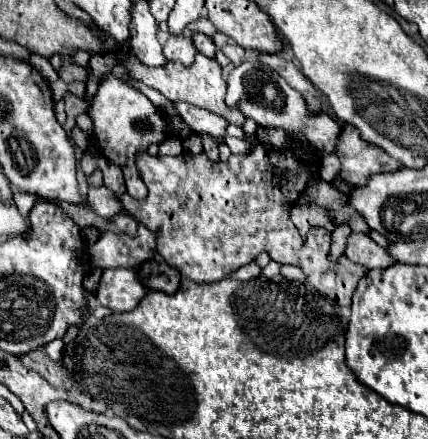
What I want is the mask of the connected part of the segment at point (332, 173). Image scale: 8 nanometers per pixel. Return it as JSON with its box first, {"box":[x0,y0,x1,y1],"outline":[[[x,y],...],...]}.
{"box":[319,154,341,182],"outline":[[[327,154],[327,158],[323,158],[321,162],[321,170],[319,170],[319,176],[325,180],[325,182],[333,182],[337,178],[341,170],[341,162],[337,158],[337,154]]]}

